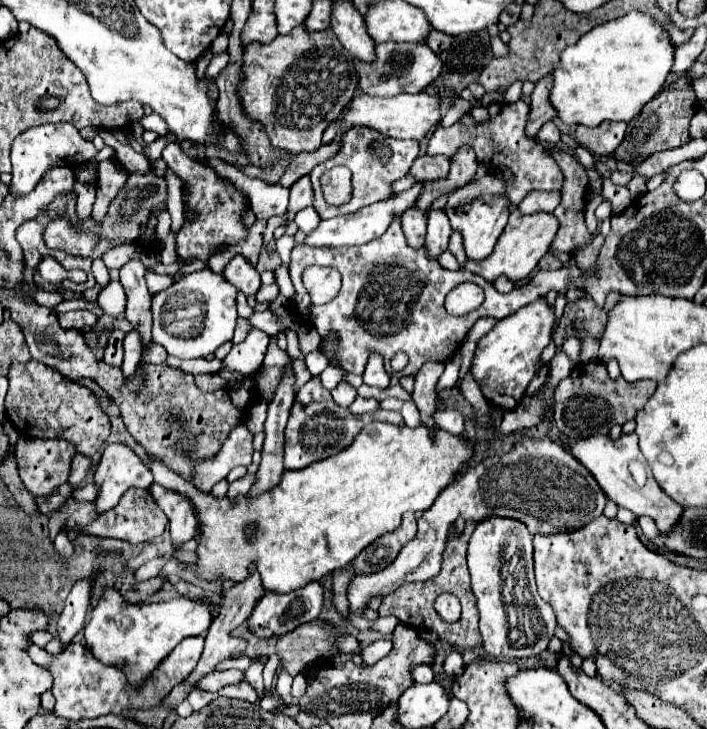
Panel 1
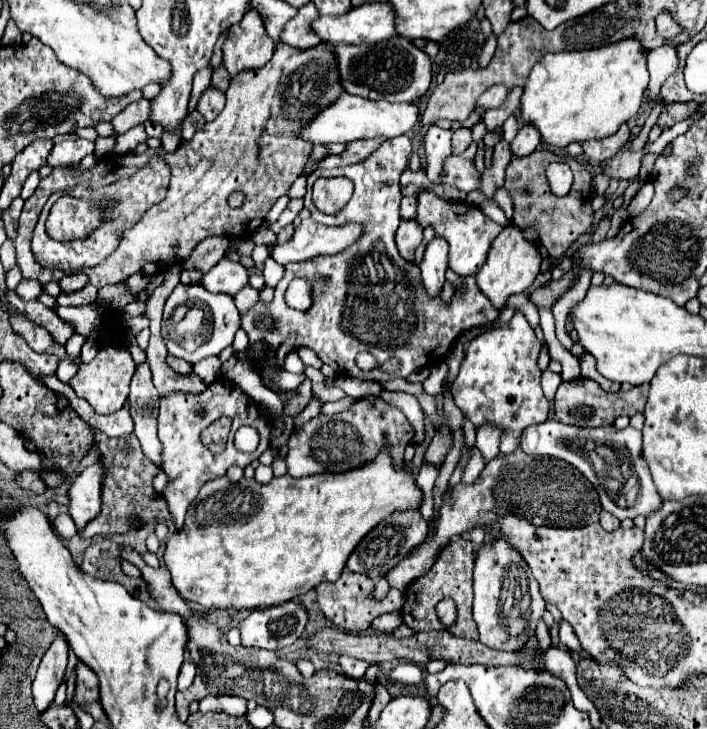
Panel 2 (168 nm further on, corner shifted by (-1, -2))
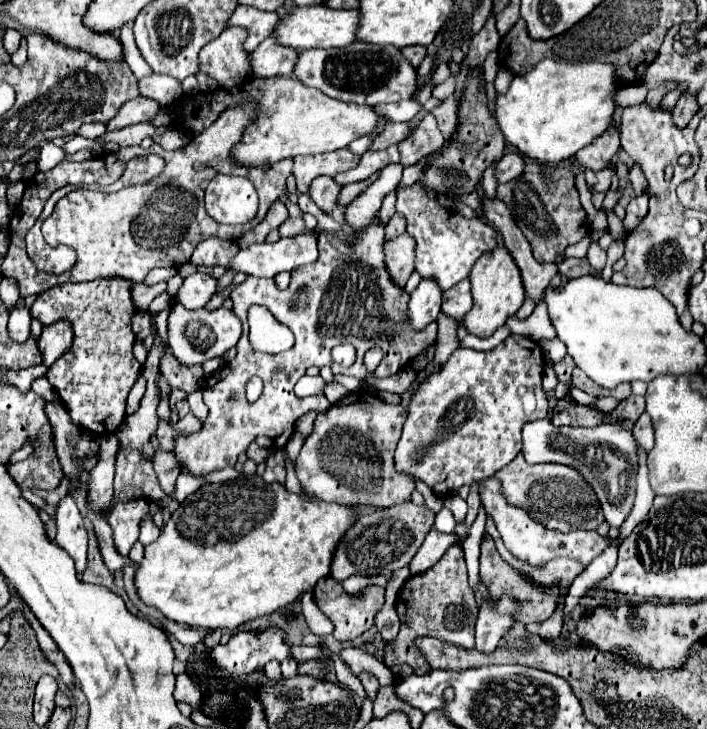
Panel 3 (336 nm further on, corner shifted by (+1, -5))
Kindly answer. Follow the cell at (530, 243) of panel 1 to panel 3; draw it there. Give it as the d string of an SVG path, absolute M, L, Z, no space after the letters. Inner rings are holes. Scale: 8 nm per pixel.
M496 246L492 252L486 252L476 260L470 270L470 284L472 284L472 298L474 304L470 312L464 316L464 328L478 336L488 338L494 334L498 326L504 326L510 316L524 304L524 288L520 288L520 272L516 272L516 264L512 264L512 256L504 252L504 248Z

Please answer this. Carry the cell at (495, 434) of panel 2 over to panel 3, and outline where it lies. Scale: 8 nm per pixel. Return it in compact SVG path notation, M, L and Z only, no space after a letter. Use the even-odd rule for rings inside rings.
M481 504L478 518L472 524L470 536L466 540L462 540L462 548L464 548L464 556L466 556L466 566L468 566L468 582L470 582L472 592L476 592L478 584L480 584L478 556L480 556L480 542L482 542L482 534L484 534L484 524L486 524L486 511Z

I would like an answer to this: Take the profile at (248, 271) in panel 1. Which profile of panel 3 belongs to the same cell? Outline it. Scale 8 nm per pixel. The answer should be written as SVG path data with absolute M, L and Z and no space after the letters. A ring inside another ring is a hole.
M192 274L184 280L184 284L180 286L176 300L188 308L188 310L198 310L204 308L204 304L214 296L216 292L216 280L208 274Z

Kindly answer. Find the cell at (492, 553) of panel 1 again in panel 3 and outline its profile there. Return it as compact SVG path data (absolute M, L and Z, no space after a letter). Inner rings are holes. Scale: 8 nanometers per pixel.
M500 600L500 604L490 602L480 608L478 622L476 622L476 650L478 652L494 652L500 638L508 628L514 624L510 618L512 600Z

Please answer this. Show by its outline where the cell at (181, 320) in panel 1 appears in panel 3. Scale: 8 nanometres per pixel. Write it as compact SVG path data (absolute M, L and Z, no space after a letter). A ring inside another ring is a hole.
M180 304L172 306L172 314L168 320L168 346L180 364L204 364L206 360L224 356L238 344L240 334L242 322L232 310L218 308L214 312L208 312L206 308L202 308L196 312L188 312L186 308L180 308Z

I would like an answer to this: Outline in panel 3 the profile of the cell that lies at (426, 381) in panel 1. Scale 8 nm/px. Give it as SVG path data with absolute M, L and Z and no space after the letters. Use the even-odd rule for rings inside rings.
M516 456L508 468L502 468L496 474L502 482L504 498L528 512L534 520L540 520L546 528L558 530L558 532L572 532L572 530L596 530L604 522L604 514L600 508L600 502L596 498L596 492L592 486L582 478L582 474L570 466L564 464L526 464L524 456Z

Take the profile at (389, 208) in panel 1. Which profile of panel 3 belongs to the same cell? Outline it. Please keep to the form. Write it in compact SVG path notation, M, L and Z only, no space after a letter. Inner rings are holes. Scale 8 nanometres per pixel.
M300 234L294 238L280 238L274 244L262 242L238 250L230 262L230 270L244 272L246 276L274 278L284 270L294 270L304 264L316 262L316 238L312 234Z

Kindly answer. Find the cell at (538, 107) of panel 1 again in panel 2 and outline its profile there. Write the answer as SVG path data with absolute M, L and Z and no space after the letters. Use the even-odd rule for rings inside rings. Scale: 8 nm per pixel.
M524 123L524 127L518 131L514 141L510 143L510 149L512 149L512 155L524 157L524 155L530 155L538 145L540 145L538 129L532 123Z

